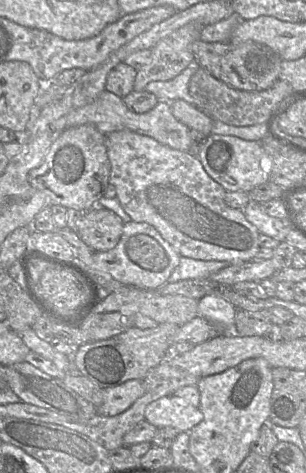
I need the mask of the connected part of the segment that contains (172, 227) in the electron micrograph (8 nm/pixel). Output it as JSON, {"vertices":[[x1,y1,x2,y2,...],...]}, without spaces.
{"vertices":[[129,130,112,132,106,135,106,147,107,153,111,165,110,182,115,186,117,192,117,198,124,209,124,211,135,222,145,222,152,225,161,236,176,250,180,256,199,259,199,260,215,260,215,261,229,261,229,262,245,262,251,261,258,252,259,246,259,231,250,223,244,216,244,213,240,209,233,209,229,207,225,200,226,190,216,181,214,181,208,173,205,171,198,156,191,153,191,151,184,152,176,149,172,149,166,145,163,145,155,139,138,134]]}

